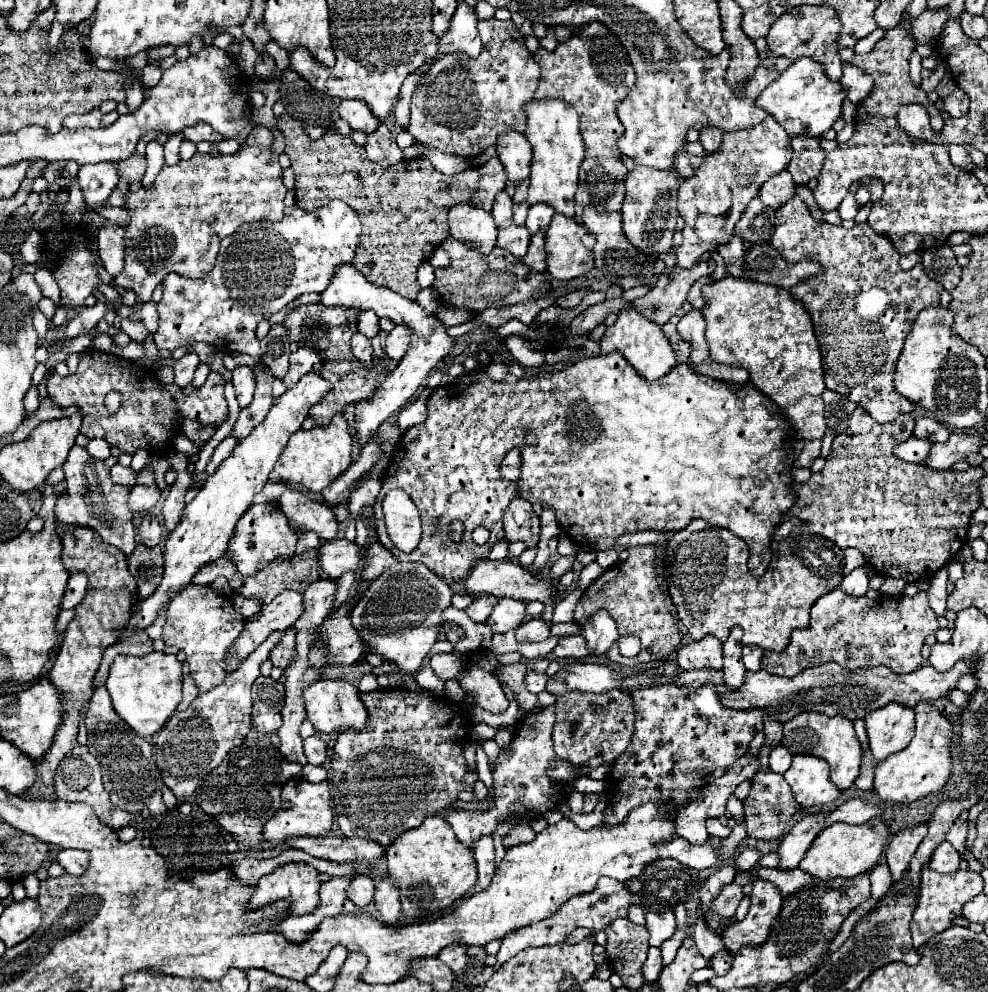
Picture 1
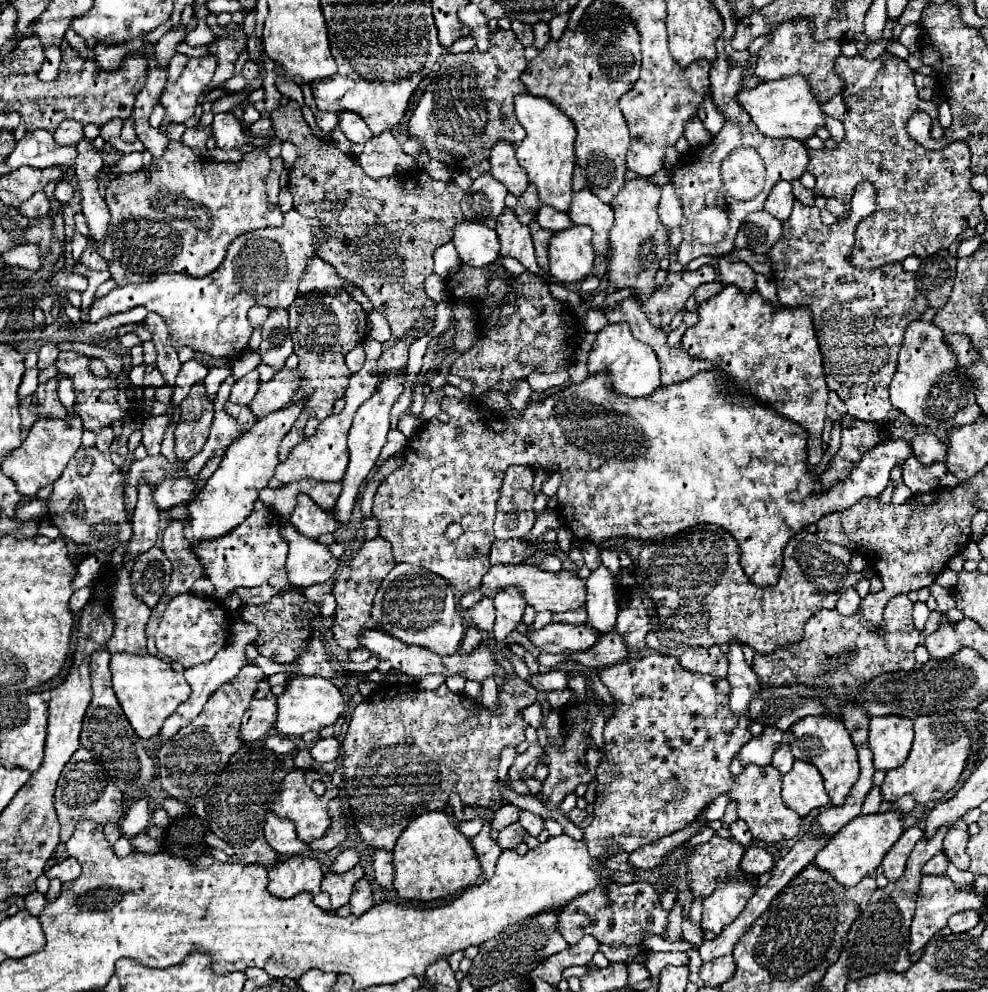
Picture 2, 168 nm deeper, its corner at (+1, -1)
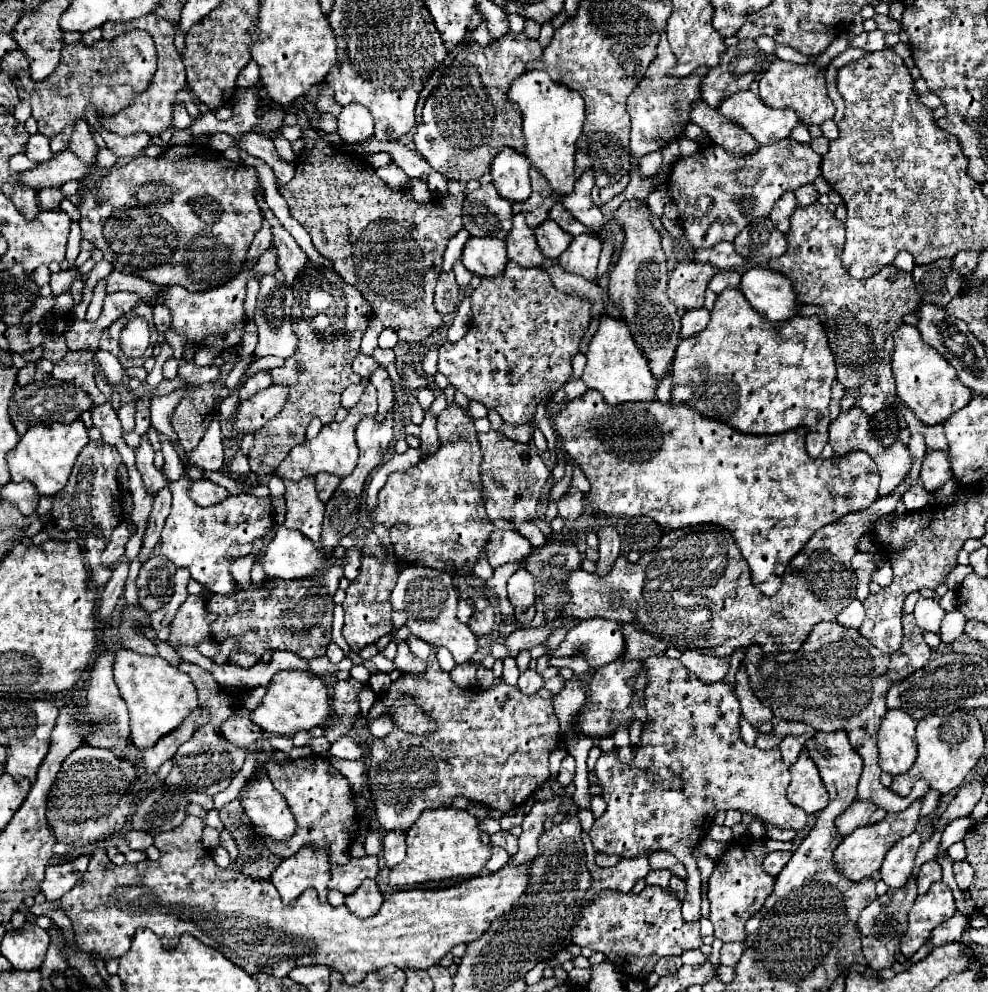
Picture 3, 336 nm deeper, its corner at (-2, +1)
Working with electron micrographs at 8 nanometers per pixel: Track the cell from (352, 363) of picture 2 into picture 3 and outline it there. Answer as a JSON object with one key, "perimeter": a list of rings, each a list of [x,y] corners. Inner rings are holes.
{"perimeter":[[[358,354],[352,362],[352,370],[356,374],[360,374],[364,380],[368,380],[376,368],[378,368],[378,362],[372,356],[366,356],[366,354]]]}

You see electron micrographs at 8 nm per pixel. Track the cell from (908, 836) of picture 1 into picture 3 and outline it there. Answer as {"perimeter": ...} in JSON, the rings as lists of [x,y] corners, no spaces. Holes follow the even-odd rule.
{"perimeter":[[[912,832],[910,836],[904,836],[888,850],[884,864],[880,868],[880,876],[890,888],[902,888],[908,882],[908,878],[912,876],[914,858],[920,844],[920,834]]]}

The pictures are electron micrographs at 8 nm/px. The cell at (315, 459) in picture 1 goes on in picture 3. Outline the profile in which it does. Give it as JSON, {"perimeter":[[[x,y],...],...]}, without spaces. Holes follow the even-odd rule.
{"perimeter":[[[368,382],[360,402],[348,412],[346,420],[330,422],[330,424],[322,426],[320,434],[314,440],[306,440],[304,444],[290,450],[290,454],[284,458],[284,462],[276,468],[276,476],[288,478],[288,480],[300,480],[304,476],[316,476],[318,472],[328,472],[328,474],[346,478],[358,462],[358,446],[354,440],[354,430],[356,430],[356,424],[360,422],[360,418],[366,414],[376,414],[376,390],[374,390],[372,382]]]}

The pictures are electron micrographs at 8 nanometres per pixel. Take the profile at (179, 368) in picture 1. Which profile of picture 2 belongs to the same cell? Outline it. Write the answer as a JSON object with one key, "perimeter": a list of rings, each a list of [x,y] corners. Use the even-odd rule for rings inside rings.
{"perimeter":[[[189,360],[189,362],[181,364],[181,370],[179,370],[177,380],[175,380],[175,394],[171,398],[173,406],[177,406],[189,394],[191,386],[201,382],[207,376],[207,372],[209,372],[209,368],[197,360]]]}

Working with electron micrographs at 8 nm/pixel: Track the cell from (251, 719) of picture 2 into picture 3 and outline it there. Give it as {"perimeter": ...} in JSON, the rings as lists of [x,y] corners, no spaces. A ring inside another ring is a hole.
{"perimeter":[[[238,710],[220,726],[222,736],[226,736],[236,746],[250,746],[262,736],[262,728],[250,720],[250,710]]]}

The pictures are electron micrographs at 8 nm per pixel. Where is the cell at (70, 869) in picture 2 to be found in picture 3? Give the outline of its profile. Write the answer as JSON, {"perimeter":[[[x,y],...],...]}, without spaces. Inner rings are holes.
{"perimeter":[[[78,856],[72,862],[60,864],[60,866],[48,866],[46,868],[46,878],[42,882],[42,892],[48,900],[58,900],[62,898],[88,868],[88,856]]]}

